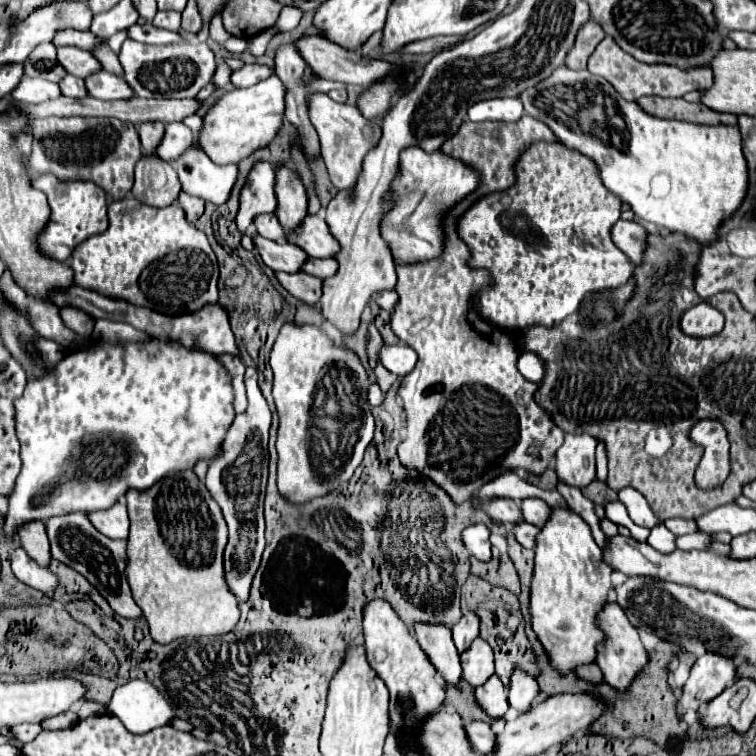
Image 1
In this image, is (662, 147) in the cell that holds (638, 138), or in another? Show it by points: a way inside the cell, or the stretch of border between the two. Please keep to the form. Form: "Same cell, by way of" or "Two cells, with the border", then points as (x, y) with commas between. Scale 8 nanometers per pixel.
Same cell, by way of (652, 142)

